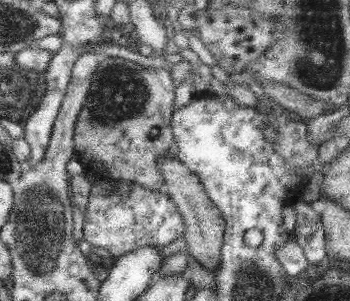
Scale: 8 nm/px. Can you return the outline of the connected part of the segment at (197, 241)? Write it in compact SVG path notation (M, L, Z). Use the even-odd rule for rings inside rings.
M169 155L162 160L162 171L165 191L172 196L180 208L180 213L187 223L187 251L207 270L214 272L220 269L223 239L226 232L227 221L223 218L220 208L211 200L203 179L191 168L188 168L179 158Z

